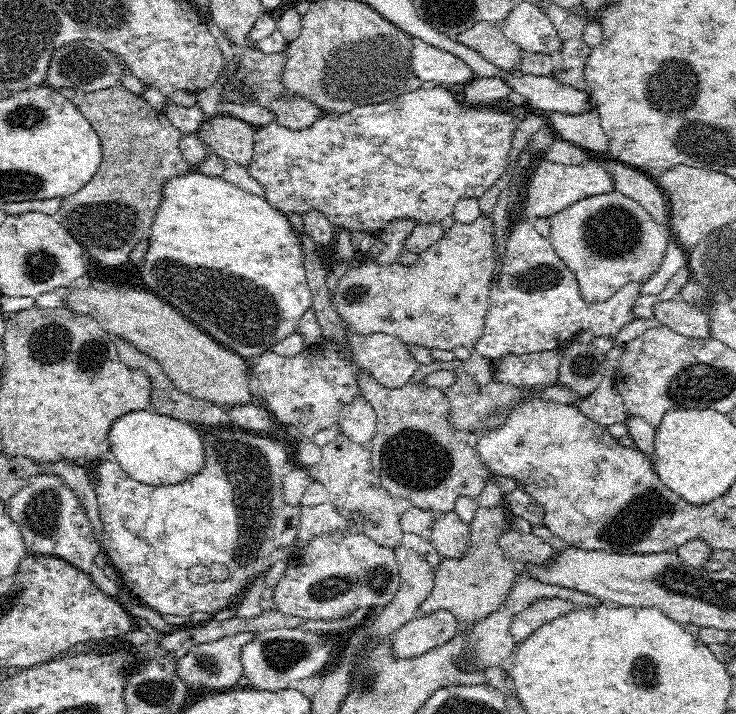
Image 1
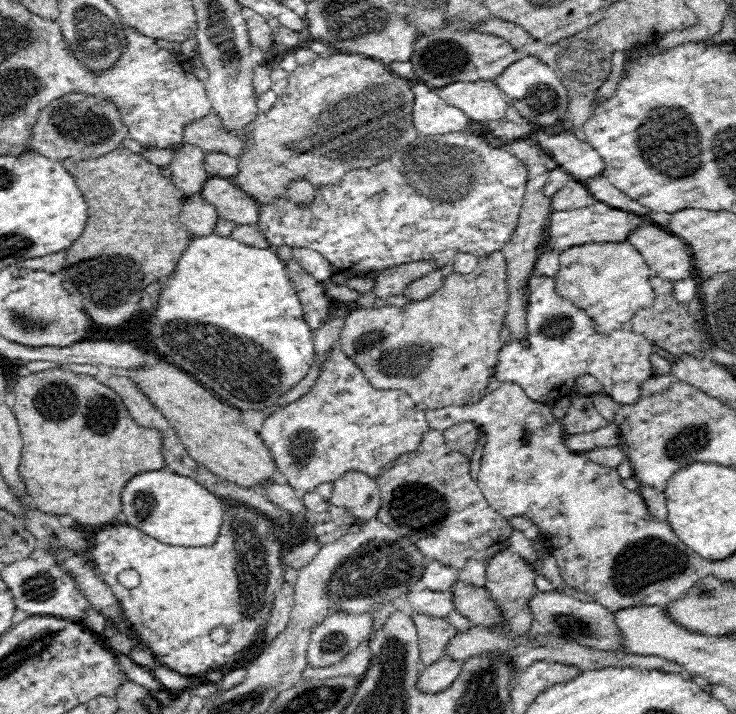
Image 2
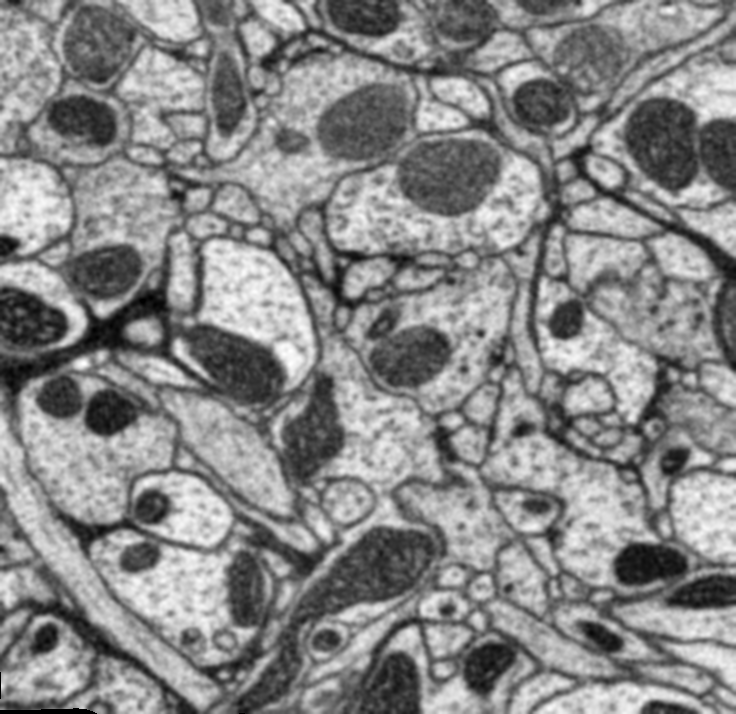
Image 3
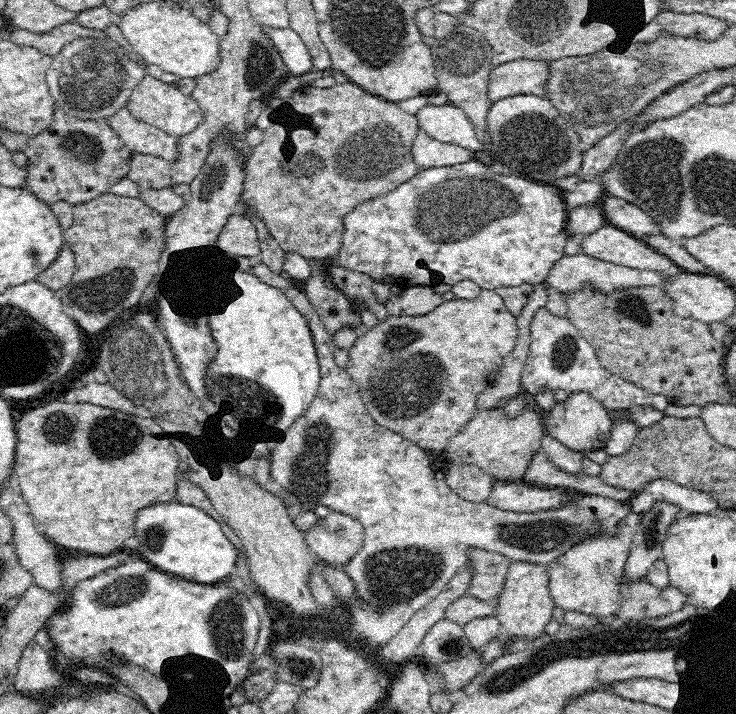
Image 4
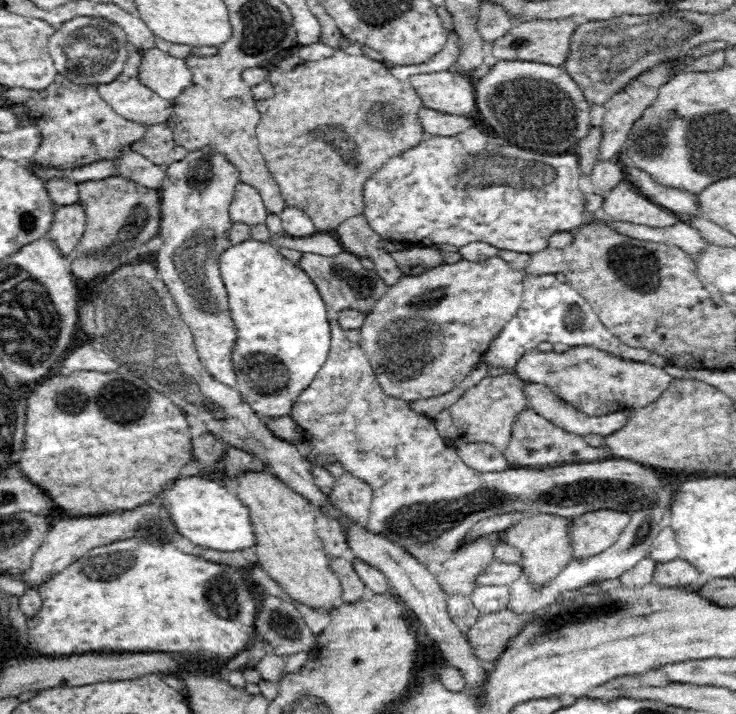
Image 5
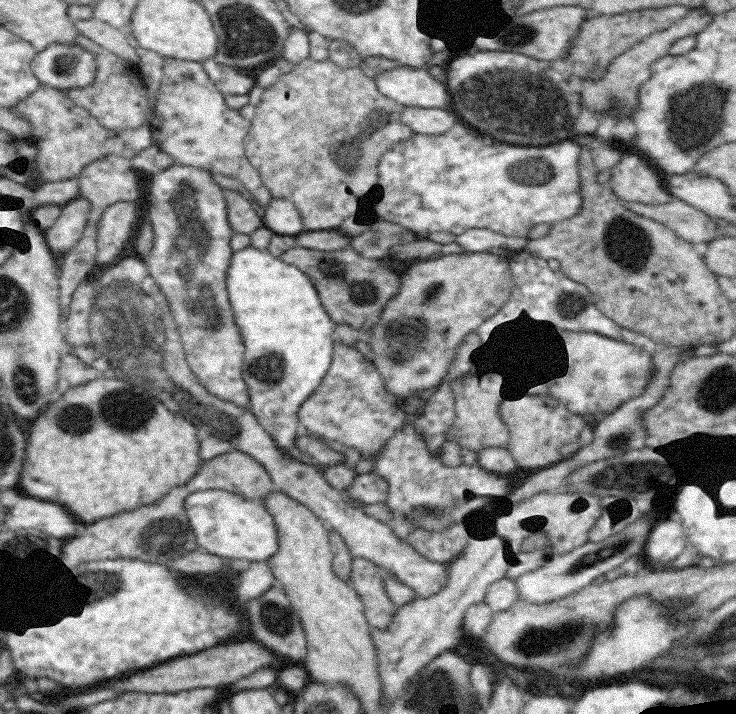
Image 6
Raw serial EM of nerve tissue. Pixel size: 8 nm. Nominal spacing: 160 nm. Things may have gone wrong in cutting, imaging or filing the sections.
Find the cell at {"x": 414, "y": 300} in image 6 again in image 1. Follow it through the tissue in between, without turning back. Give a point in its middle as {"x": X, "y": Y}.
{"x": 441, "y": 302}

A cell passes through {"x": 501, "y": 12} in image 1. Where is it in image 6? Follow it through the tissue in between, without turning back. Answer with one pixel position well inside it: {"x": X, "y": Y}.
{"x": 545, "y": 34}

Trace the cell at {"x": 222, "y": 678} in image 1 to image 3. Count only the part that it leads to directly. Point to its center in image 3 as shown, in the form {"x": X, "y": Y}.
{"x": 340, "y": 426}

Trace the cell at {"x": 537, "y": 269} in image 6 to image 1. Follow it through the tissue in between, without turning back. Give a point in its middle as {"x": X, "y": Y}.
{"x": 534, "y": 305}

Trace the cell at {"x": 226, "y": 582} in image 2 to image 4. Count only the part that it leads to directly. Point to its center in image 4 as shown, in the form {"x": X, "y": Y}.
{"x": 155, "y": 620}

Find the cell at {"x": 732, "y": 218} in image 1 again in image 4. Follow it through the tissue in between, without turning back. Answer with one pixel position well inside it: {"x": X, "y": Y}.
{"x": 734, "y": 254}

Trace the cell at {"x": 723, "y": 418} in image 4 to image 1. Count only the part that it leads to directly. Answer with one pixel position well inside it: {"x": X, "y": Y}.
{"x": 675, "y": 314}

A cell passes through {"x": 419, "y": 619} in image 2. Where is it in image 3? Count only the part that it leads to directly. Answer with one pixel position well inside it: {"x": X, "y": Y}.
{"x": 445, "y": 641}

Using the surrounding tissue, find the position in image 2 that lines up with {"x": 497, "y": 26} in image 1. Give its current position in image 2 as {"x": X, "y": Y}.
{"x": 492, "y": 79}

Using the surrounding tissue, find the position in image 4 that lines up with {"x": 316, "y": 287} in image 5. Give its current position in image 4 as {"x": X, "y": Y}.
{"x": 312, "y": 320}

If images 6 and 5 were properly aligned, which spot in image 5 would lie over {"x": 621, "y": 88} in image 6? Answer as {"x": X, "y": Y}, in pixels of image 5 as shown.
{"x": 638, "y": 102}

